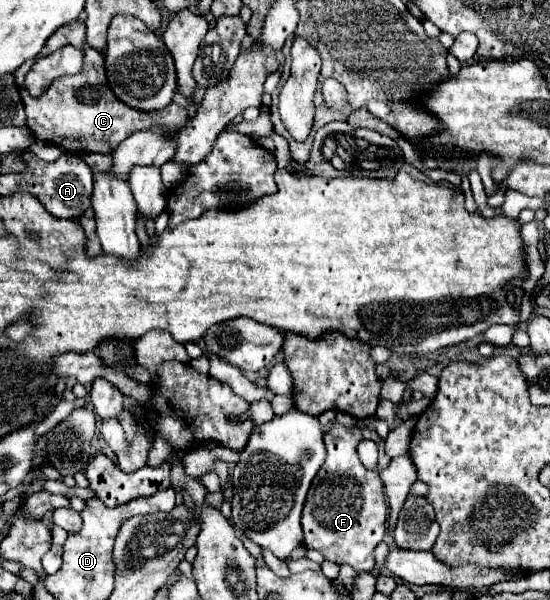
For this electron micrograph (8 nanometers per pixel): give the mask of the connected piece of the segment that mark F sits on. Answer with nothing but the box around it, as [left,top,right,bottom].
[301,424,391,574]

